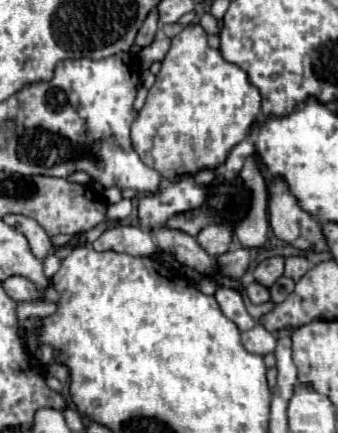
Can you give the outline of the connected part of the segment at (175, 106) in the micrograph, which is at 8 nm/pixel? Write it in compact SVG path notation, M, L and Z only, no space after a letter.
M200 24L186 26L176 38L172 38L170 50L162 60L162 68L156 74L156 82L148 92L146 104L132 124L132 146L146 162L146 166L158 170L162 176L176 176L182 172L198 172L200 168L212 168L226 158L228 150L240 144L256 126L260 118L260 92L250 84L248 74L238 66L222 58L222 54L208 46L208 36Z

